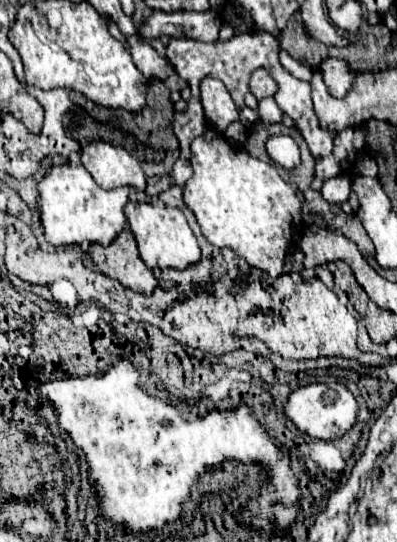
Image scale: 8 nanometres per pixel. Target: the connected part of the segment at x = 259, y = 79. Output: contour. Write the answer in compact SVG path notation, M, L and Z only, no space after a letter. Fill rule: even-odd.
M257 69L253 73L253 89L251 89L251 93L257 99L263 99L263 97L275 95L275 91L277 91L277 83L269 77L269 73L265 69Z

